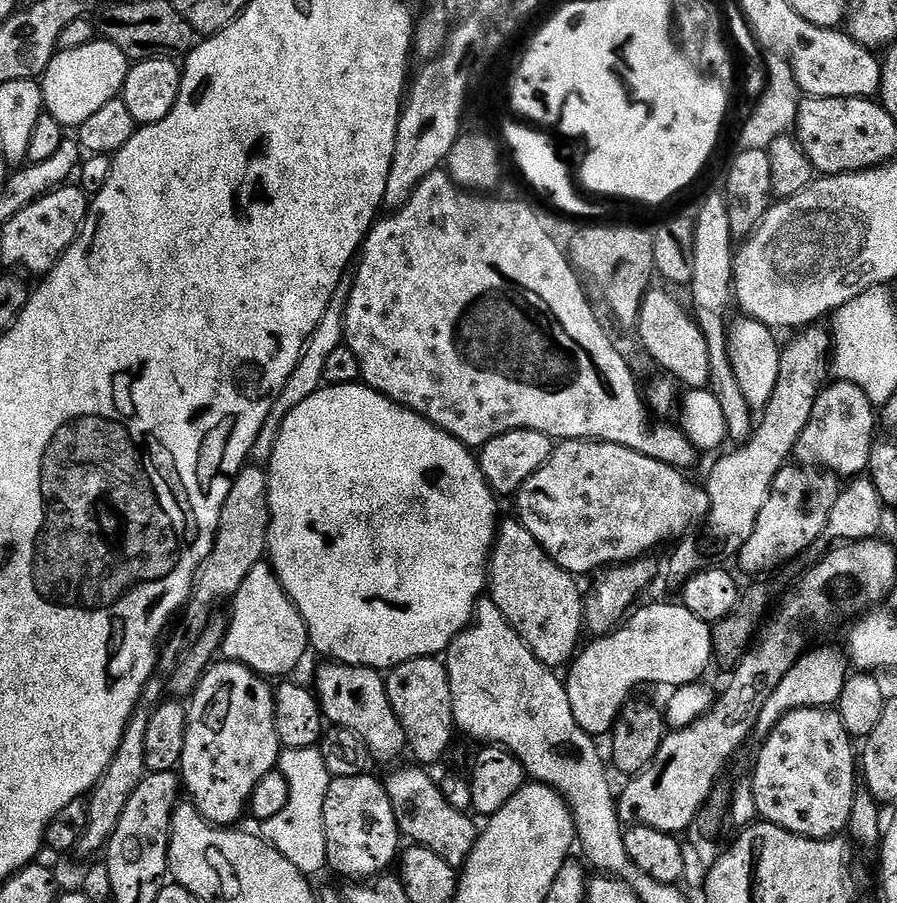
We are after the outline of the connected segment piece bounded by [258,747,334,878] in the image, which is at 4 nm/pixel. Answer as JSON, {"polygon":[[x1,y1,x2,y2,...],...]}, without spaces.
{"polygon":[[319,747,283,749,278,761,278,771,284,775,290,794,282,811,259,825,259,835,270,846,274,846,274,850,278,850,282,858,294,862,302,875,315,878,320,871,328,868,324,807,326,794,334,777,326,770,326,762,322,762]]}

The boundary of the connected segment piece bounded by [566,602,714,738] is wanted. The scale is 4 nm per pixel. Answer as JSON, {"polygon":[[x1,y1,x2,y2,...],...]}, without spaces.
{"polygon":[[684,603,637,607,615,630,576,652,567,669,566,687,574,722,593,738,611,733,628,694,639,684,664,683,668,690,695,684,714,663,713,625,692,614]]}

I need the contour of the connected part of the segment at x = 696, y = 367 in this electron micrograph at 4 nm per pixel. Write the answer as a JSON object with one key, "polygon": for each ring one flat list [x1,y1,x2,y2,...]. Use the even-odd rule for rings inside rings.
{"polygon":[[651,289,646,292,636,320,636,334,647,354,677,383,691,391,707,389,709,348,695,319,668,293],[683,383,683,384,682,384]]}

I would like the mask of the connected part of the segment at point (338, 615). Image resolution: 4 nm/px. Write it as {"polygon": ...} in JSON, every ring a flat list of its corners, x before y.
{"polygon":[[363,382,324,386,314,395,303,397,293,404,296,405,285,414,280,424,280,433,272,444,272,457,266,463,266,560,292,599,292,605,298,614,302,614,311,651,321,652,324,658,338,664,354,664,357,668,377,670,391,670,397,664,404,664,414,658,439,657,447,653,453,638,471,623,476,601,485,595,486,569,498,527,498,497,486,482,473,449,467,448,458,438,446,434,426,418,386,398]]}

